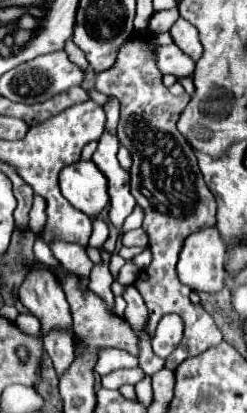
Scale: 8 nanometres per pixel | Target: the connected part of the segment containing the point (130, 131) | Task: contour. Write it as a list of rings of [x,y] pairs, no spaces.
[[[149,36],[131,38],[121,46],[113,68],[97,76],[95,88],[103,94],[115,96],[121,102],[119,142],[131,152],[131,194],[145,210],[143,228],[149,234],[153,262],[143,268],[135,280],[135,288],[141,292],[149,310],[145,332],[149,338],[153,338],[159,318],[169,312],[175,312],[185,320],[185,338],[181,340],[177,352],[165,360],[165,368],[175,370],[177,364],[181,364],[185,358],[197,356],[207,348],[223,342],[223,334],[215,326],[213,318],[201,306],[191,304],[191,292],[179,282],[175,272],[177,256],[185,238],[193,232],[199,232],[201,228],[215,226],[215,196],[201,176],[193,148],[177,130],[179,114],[189,102],[189,96],[173,96],[163,86],[161,72],[153,60],[153,50],[155,48],[149,46]]]

